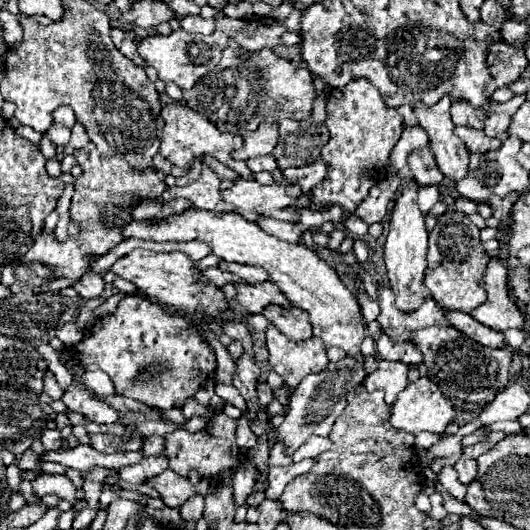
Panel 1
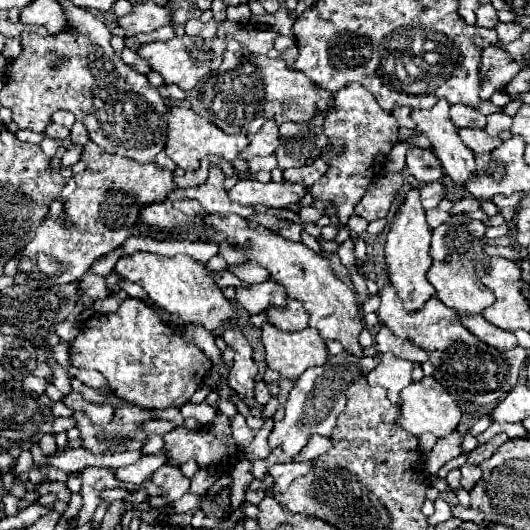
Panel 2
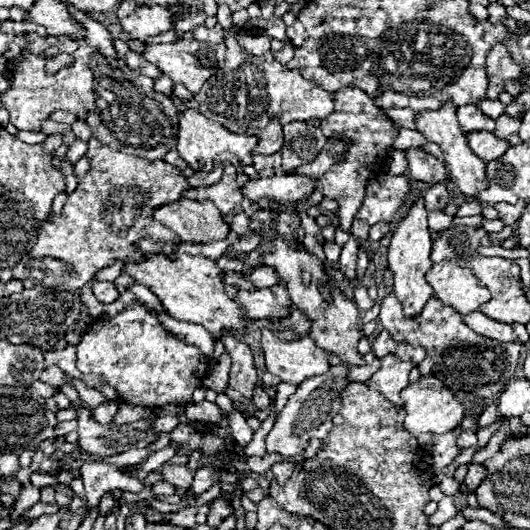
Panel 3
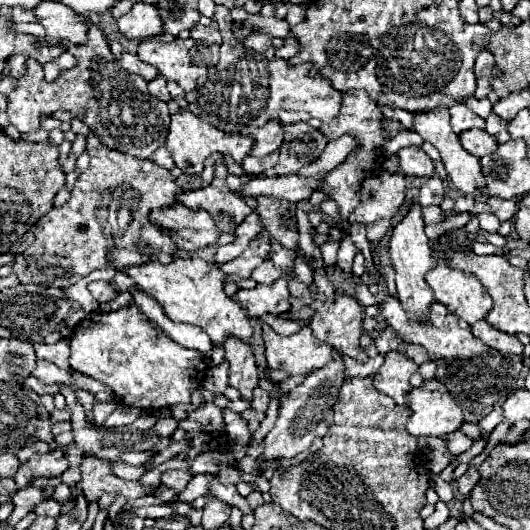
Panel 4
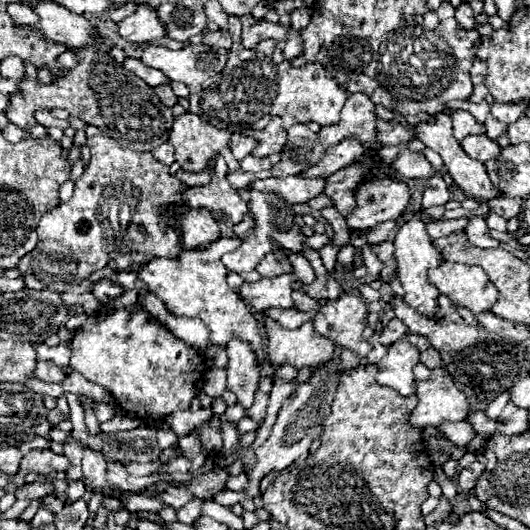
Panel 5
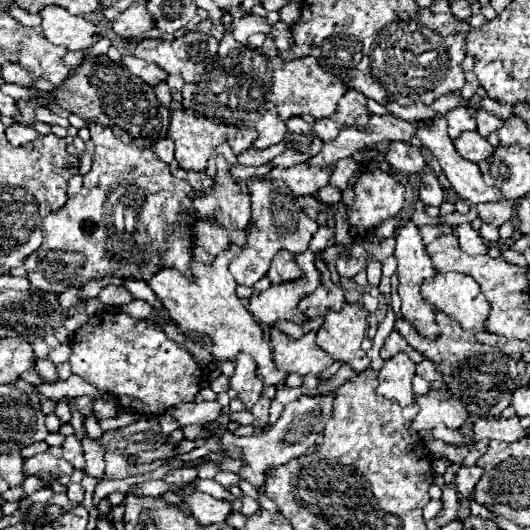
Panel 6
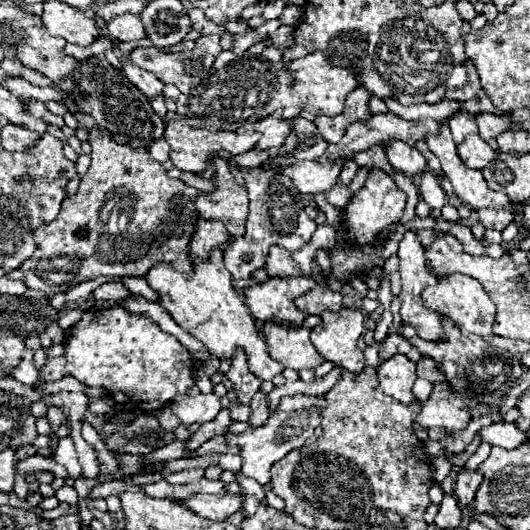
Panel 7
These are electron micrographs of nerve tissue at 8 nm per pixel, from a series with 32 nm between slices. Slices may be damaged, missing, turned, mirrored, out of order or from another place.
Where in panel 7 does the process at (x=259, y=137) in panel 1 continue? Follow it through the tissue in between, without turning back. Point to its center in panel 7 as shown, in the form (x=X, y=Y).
(x=276, y=130)

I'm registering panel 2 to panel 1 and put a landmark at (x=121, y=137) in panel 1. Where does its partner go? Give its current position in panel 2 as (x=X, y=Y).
(x=123, y=137)

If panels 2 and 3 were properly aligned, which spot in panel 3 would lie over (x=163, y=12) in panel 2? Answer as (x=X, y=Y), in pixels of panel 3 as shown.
(x=169, y=14)

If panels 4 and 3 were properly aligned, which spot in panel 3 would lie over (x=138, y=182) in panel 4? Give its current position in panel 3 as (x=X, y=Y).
(x=147, y=181)

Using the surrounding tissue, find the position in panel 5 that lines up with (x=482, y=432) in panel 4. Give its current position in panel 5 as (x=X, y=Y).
(x=486, y=420)

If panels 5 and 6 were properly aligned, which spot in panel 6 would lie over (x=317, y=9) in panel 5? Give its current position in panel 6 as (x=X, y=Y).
(x=308, y=6)

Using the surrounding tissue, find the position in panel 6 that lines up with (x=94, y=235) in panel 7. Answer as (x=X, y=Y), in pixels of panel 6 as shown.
(x=99, y=232)

